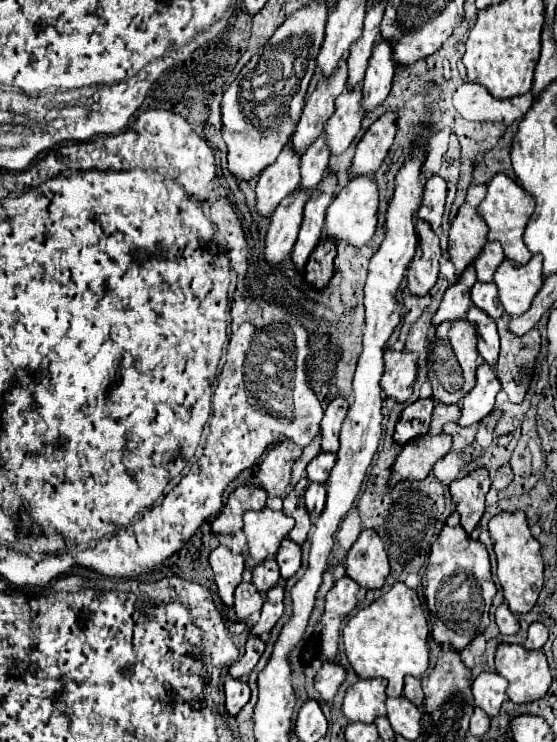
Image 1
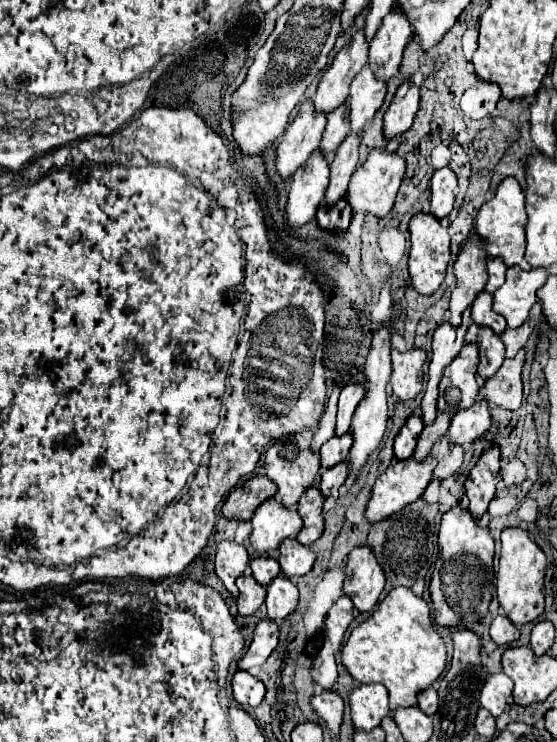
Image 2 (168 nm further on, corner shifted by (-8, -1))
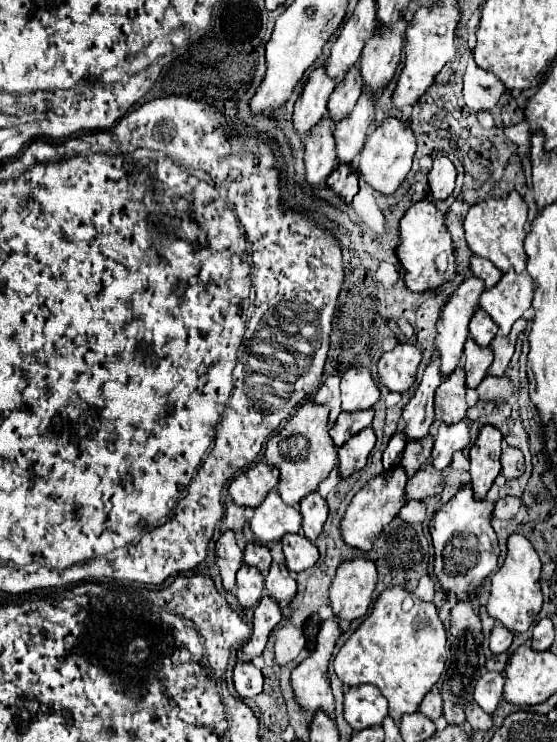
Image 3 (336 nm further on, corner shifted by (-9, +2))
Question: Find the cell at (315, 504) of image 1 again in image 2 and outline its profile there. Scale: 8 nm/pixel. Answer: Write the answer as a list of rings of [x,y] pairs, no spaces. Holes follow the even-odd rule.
[[[342,462],[330,470],[326,470],[322,474],[322,482],[320,482],[320,492],[324,498],[338,498],[340,494],[340,486],[344,484],[344,480],[348,478],[348,464]]]

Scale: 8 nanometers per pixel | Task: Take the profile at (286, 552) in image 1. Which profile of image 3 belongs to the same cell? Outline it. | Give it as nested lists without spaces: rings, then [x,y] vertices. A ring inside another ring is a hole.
[[[299,533],[285,535],[281,539],[281,543],[283,543],[283,553],[285,553],[285,565],[293,573],[313,567],[319,559],[319,551],[317,551],[315,543],[307,541],[307,537],[303,537]]]

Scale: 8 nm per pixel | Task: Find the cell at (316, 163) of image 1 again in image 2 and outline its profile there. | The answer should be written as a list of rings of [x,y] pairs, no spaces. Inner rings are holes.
[[[344,102],[340,108],[328,114],[328,124],[322,134],[322,144],[320,144],[320,152],[326,158],[332,158],[334,152],[338,150],[338,144],[342,144],[342,140],[348,136],[348,130],[350,130],[350,120],[346,120],[348,110],[350,108],[346,108],[346,102]]]

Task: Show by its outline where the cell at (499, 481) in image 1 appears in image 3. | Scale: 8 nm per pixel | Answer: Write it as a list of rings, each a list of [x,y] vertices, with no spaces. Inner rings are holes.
[[[507,447],[503,451],[503,455],[501,455],[501,465],[503,465],[501,475],[505,479],[517,479],[523,473],[523,469],[525,469],[523,453],[519,449],[515,449],[515,447]]]

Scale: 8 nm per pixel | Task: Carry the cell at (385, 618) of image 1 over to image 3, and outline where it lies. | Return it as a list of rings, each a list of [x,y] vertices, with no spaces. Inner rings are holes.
[[[391,587],[377,597],[371,613],[345,641],[335,655],[333,667],[337,677],[349,687],[363,683],[379,687],[389,701],[389,715],[399,725],[401,717],[415,713],[421,699],[439,681],[449,653],[445,641],[445,627],[435,605],[419,601],[419,597],[403,587]]]

